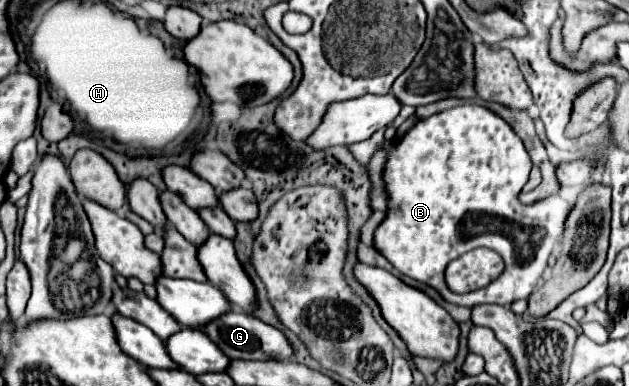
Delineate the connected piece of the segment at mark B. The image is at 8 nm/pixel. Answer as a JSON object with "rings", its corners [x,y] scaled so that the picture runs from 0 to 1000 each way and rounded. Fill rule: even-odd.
{"rings":[[[738,269],[706,285],[693,301],[665,311],[636,363],[630,363],[626,373],[610,368],[604,383],[614,389],[607,466],[614,477],[617,544],[607,580],[595,596],[595,642],[610,658],[610,668],[630,699],[671,736],[687,741],[709,772],[709,782],[728,793],[811,793],[824,772],[839,772],[839,762],[862,720],[871,653],[878,653],[878,637],[890,627],[890,611],[897,601],[897,570],[909,528],[887,508],[871,508],[843,534],[824,518],[824,503],[833,482],[833,456],[839,456],[846,435],[846,415],[833,389],[827,358],[811,337],[811,326],[795,301],[763,269]],[[760,637],[789,648],[801,668],[804,699],[792,725],[779,731],[779,741],[766,751],[722,762],[706,731],[706,694],[719,668],[728,668],[741,648]]]}

